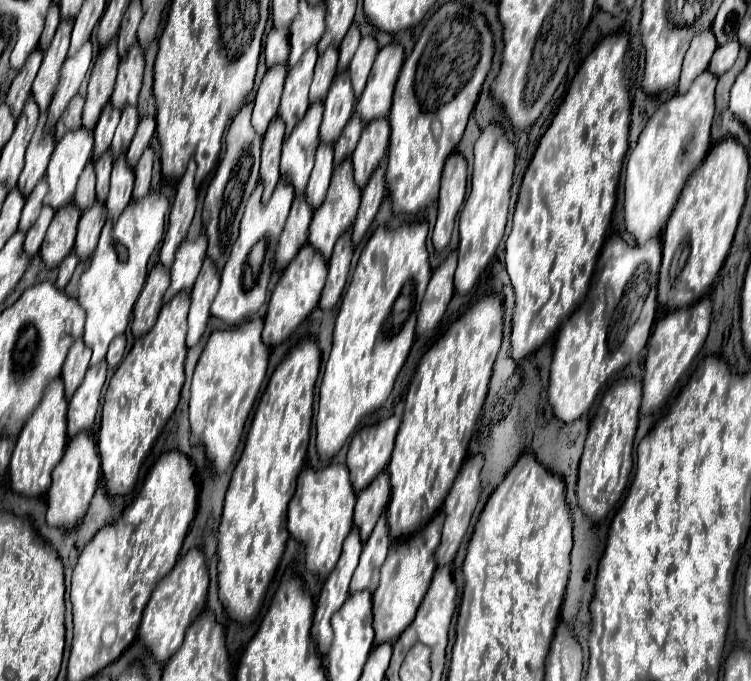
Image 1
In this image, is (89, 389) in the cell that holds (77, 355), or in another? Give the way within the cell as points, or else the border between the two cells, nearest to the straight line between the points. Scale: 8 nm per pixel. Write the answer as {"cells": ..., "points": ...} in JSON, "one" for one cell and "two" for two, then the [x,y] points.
{"cells":"two","points":[[69,399],[74,395],[74,392],[76,392],[78,386],[82,383],[83,377],[86,375],[87,369],[89,367]]}

